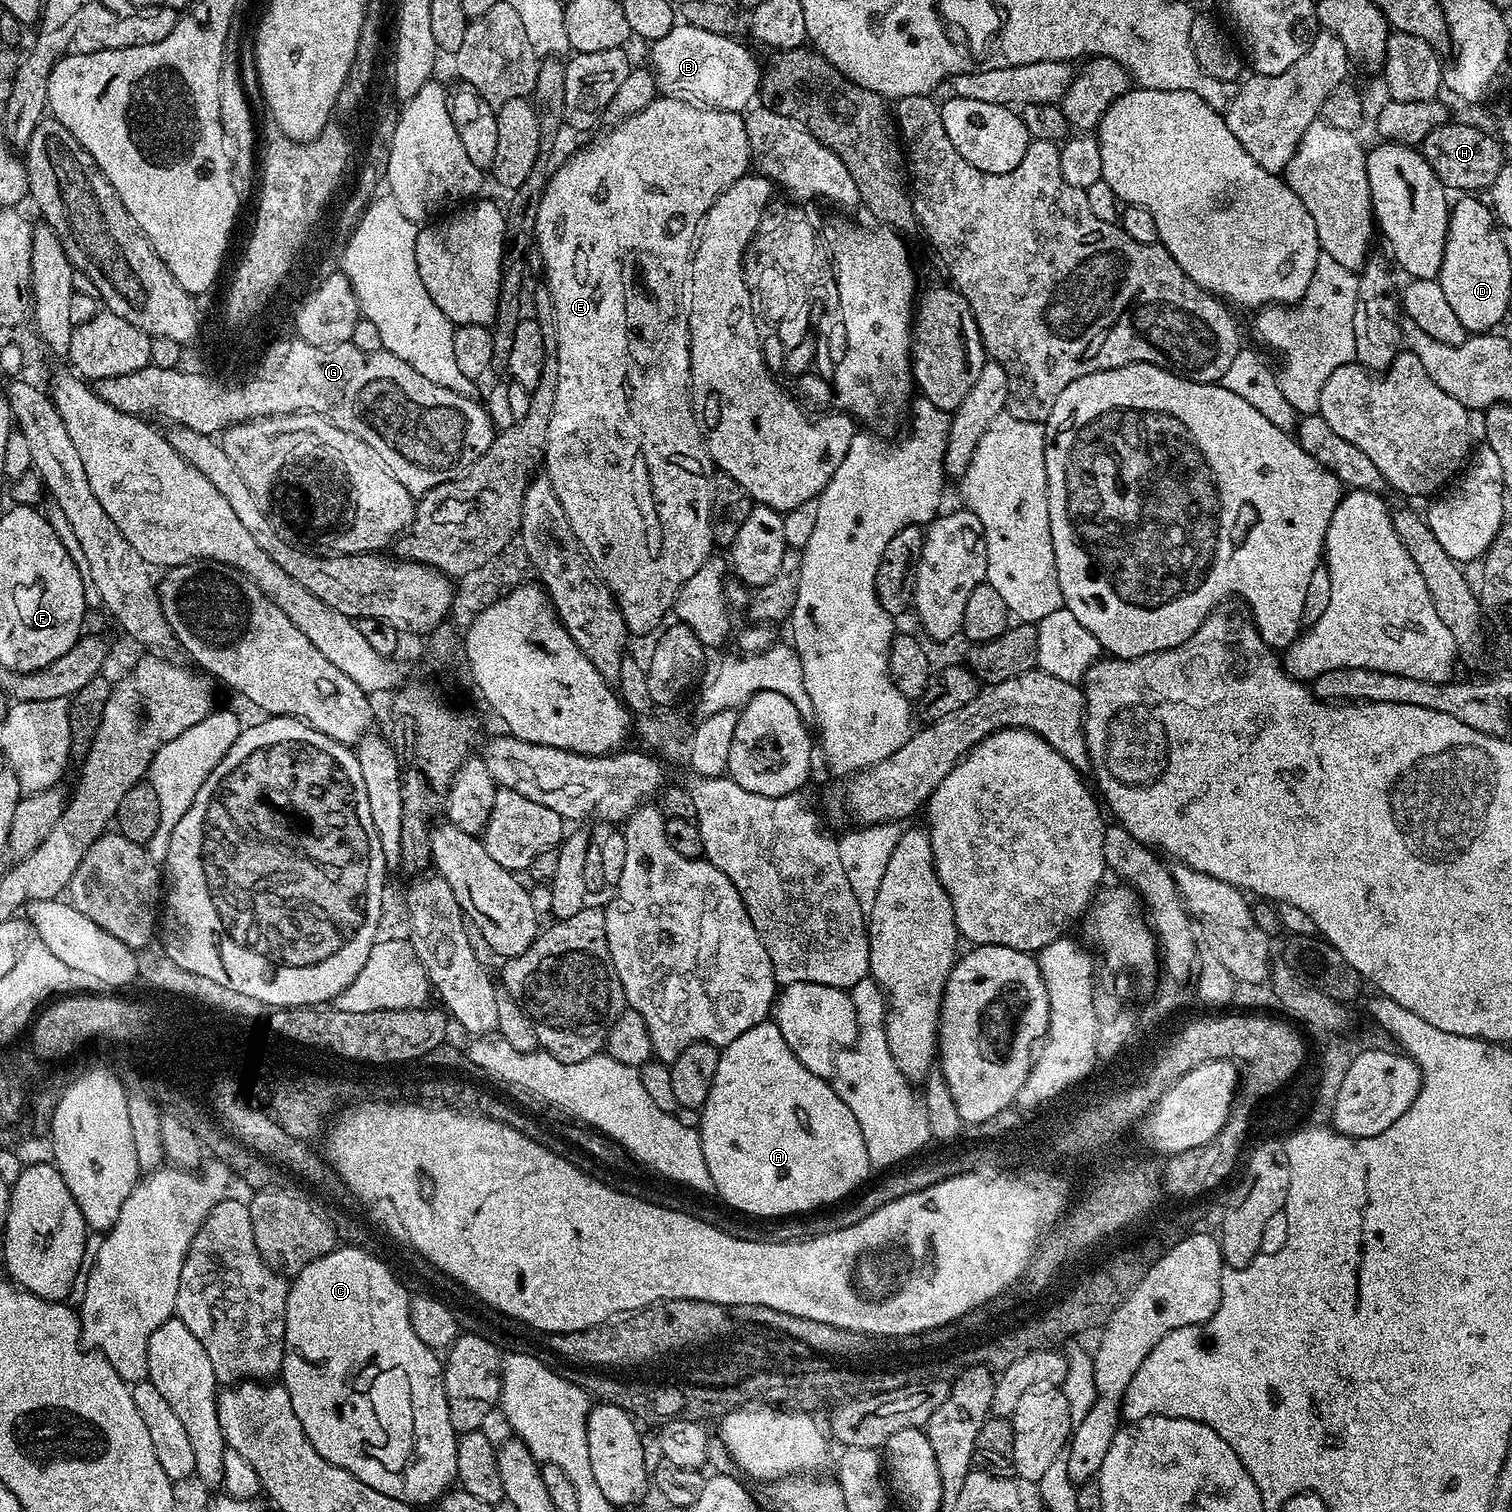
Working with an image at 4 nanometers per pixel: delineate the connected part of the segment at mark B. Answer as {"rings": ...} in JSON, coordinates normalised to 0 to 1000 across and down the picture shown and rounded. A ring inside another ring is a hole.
{"rings":[[[452,15],[445,15],[444,20],[438,22],[438,25],[431,27],[430,29],[430,32],[431,32],[430,47],[434,53],[435,62],[454,69],[462,69],[464,71],[474,71],[476,74],[491,75],[501,65],[504,42],[497,38],[493,30],[489,29],[483,24],[483,23],[470,20],[462,20],[462,17],[456,17]]]}

